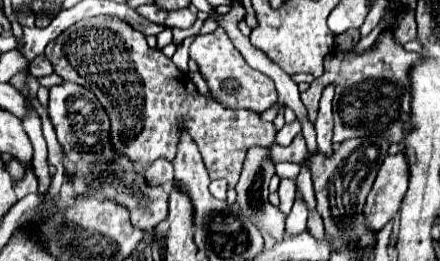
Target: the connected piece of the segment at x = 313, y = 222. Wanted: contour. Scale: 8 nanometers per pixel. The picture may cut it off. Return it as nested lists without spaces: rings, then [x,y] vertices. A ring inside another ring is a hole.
[[[312,210],[310,216],[308,216],[308,230],[316,238],[322,238],[322,234],[324,234],[324,222],[322,222],[322,218],[320,218],[320,214],[316,210]]]

